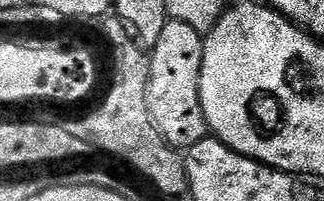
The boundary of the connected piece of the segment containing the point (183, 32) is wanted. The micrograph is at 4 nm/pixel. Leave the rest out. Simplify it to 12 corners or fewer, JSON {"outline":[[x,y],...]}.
{"outline":[[166,21],[145,99],[182,152],[210,133],[201,107],[202,31]]}

